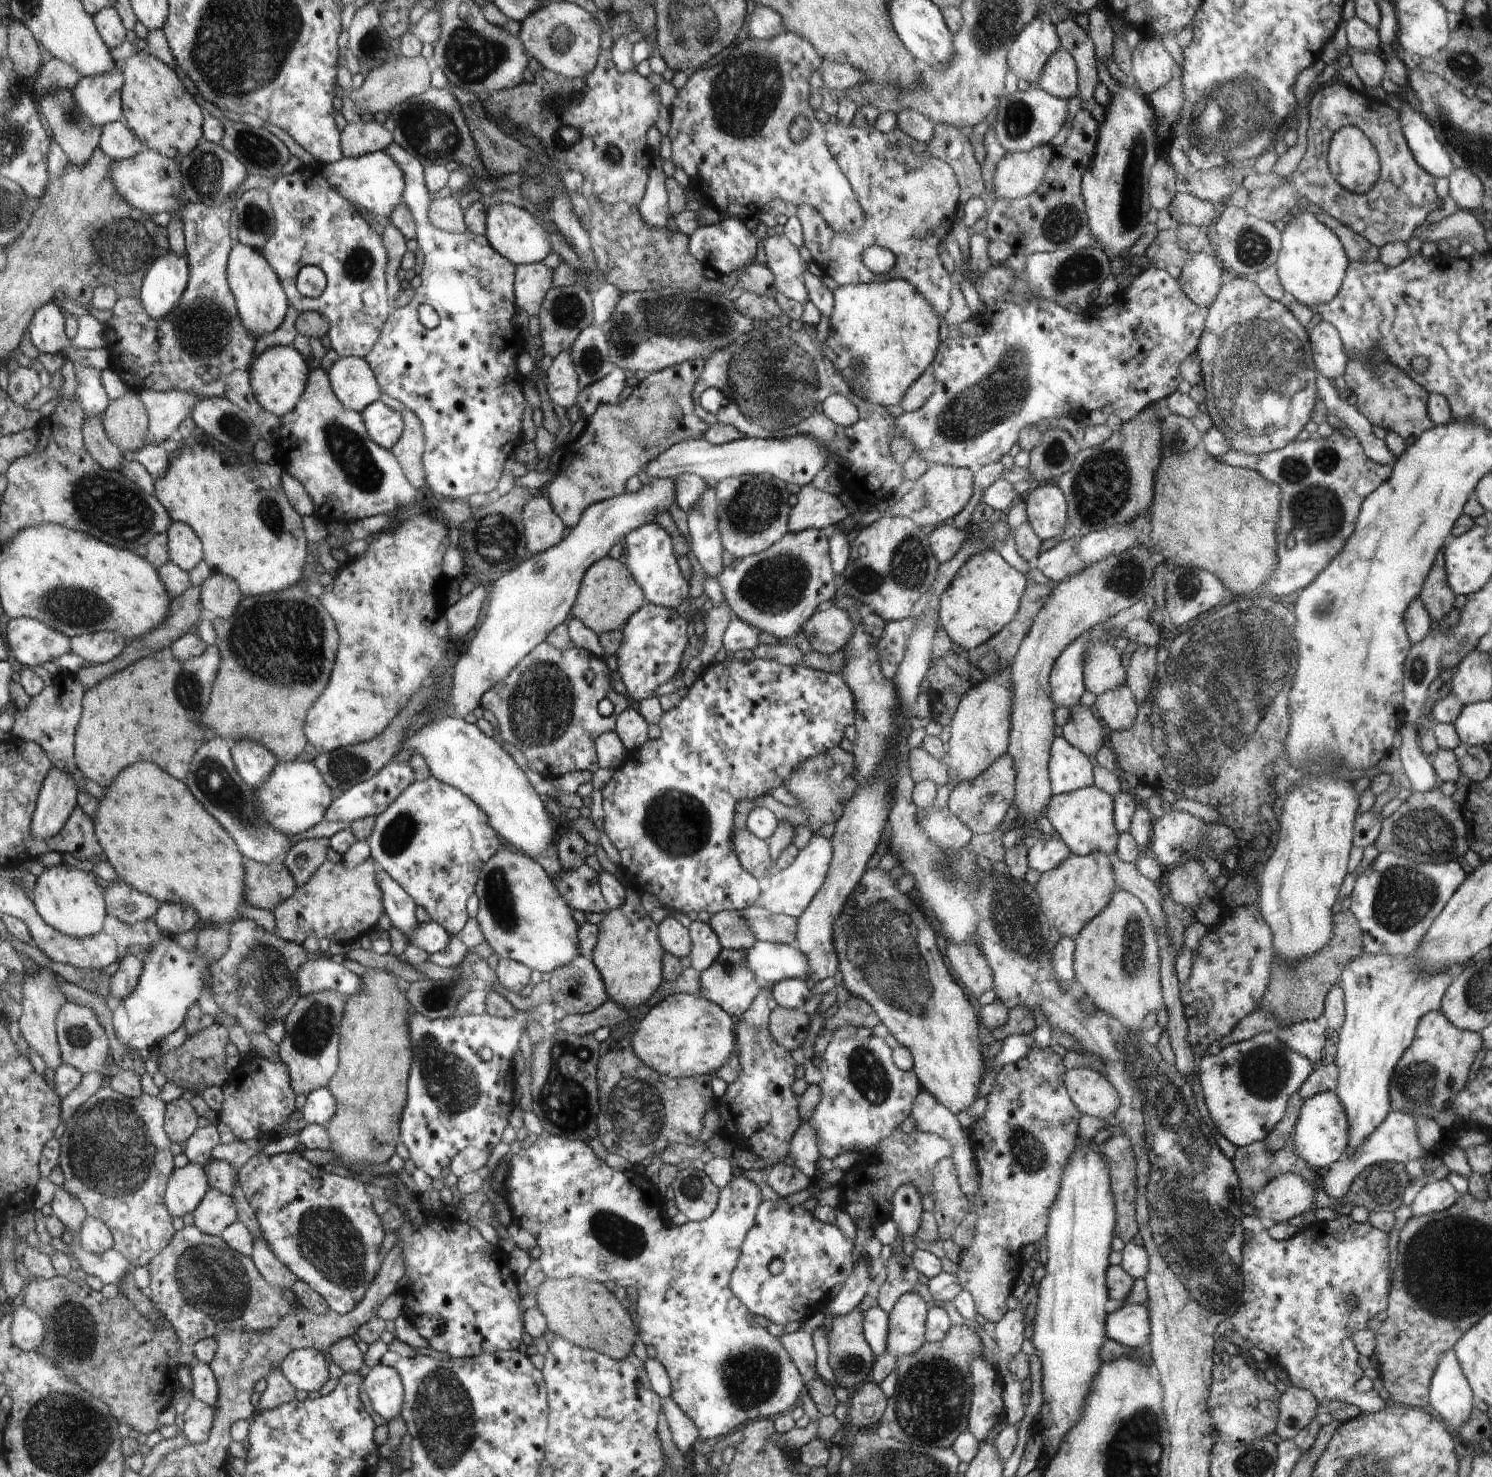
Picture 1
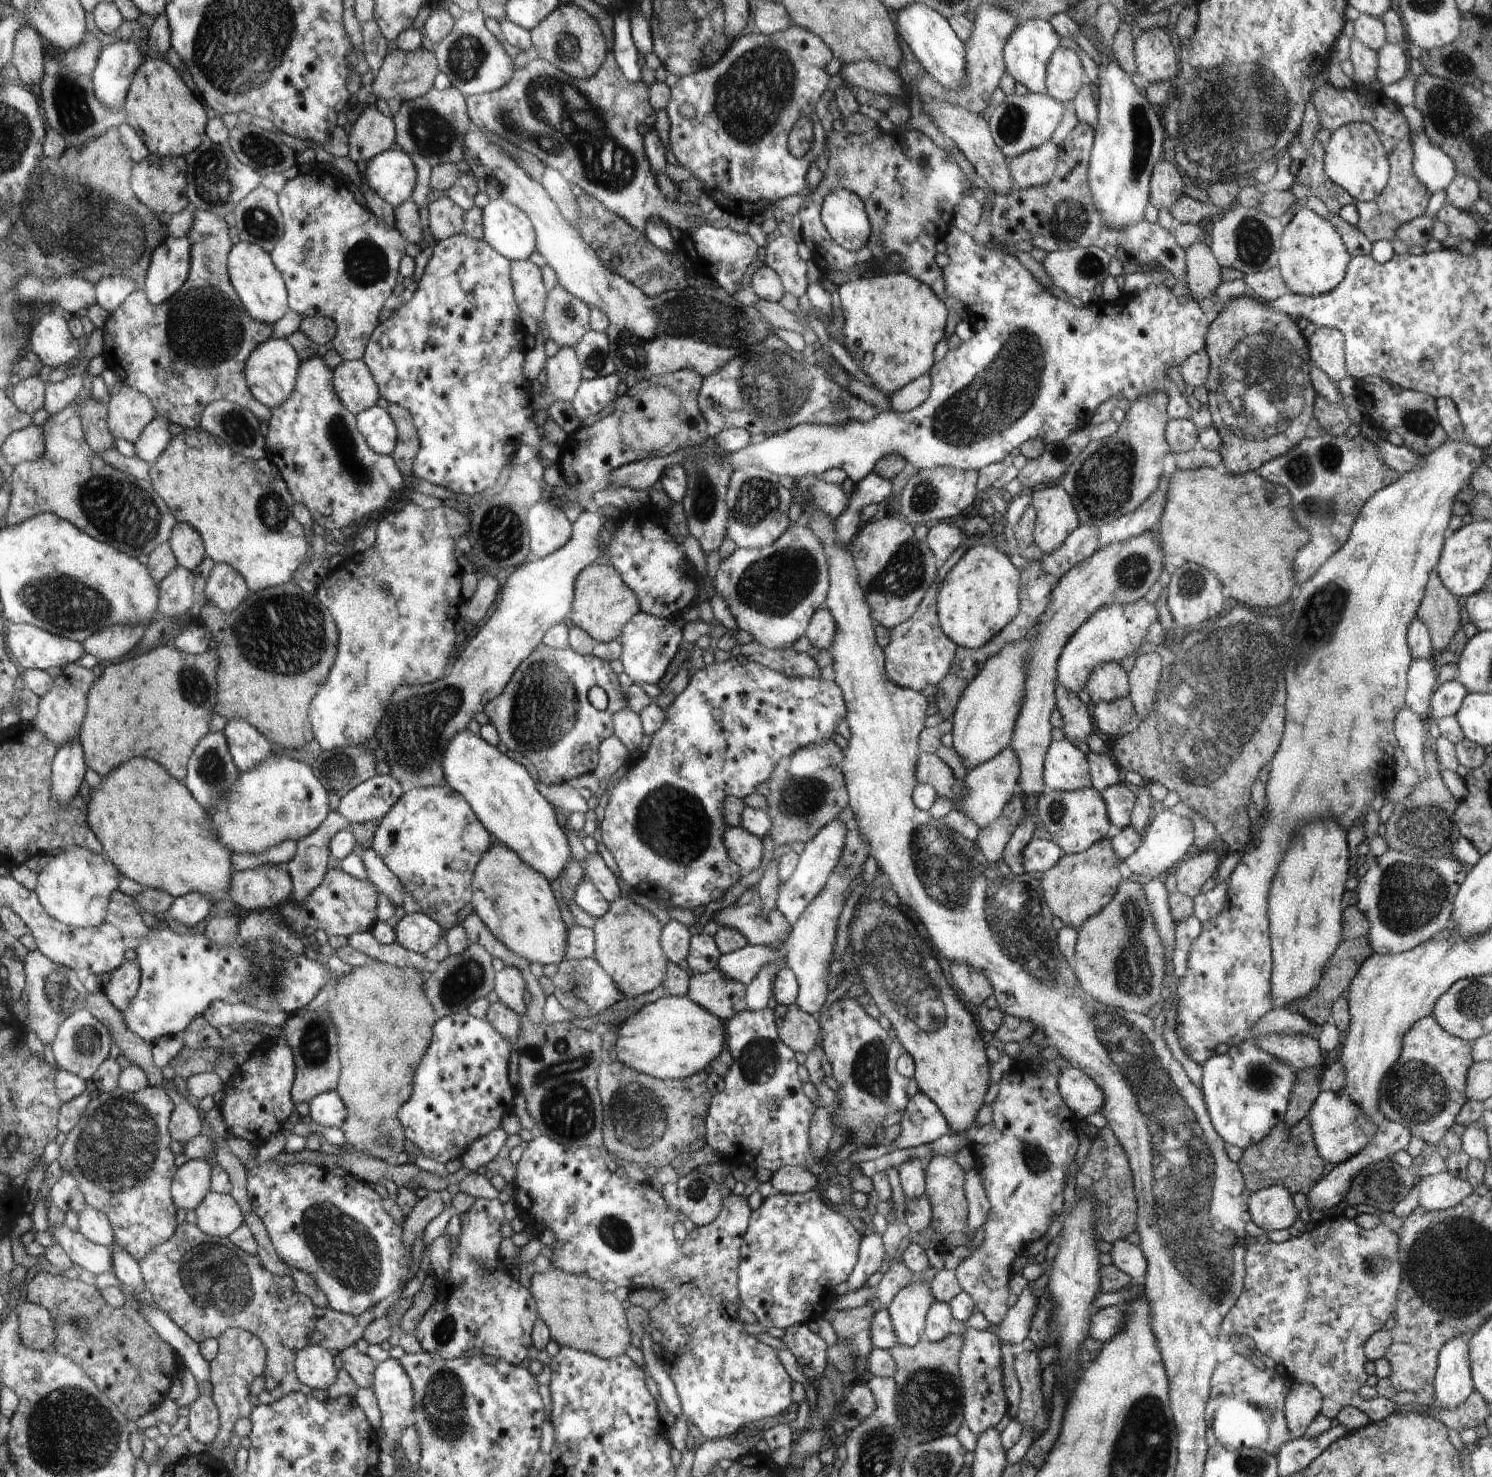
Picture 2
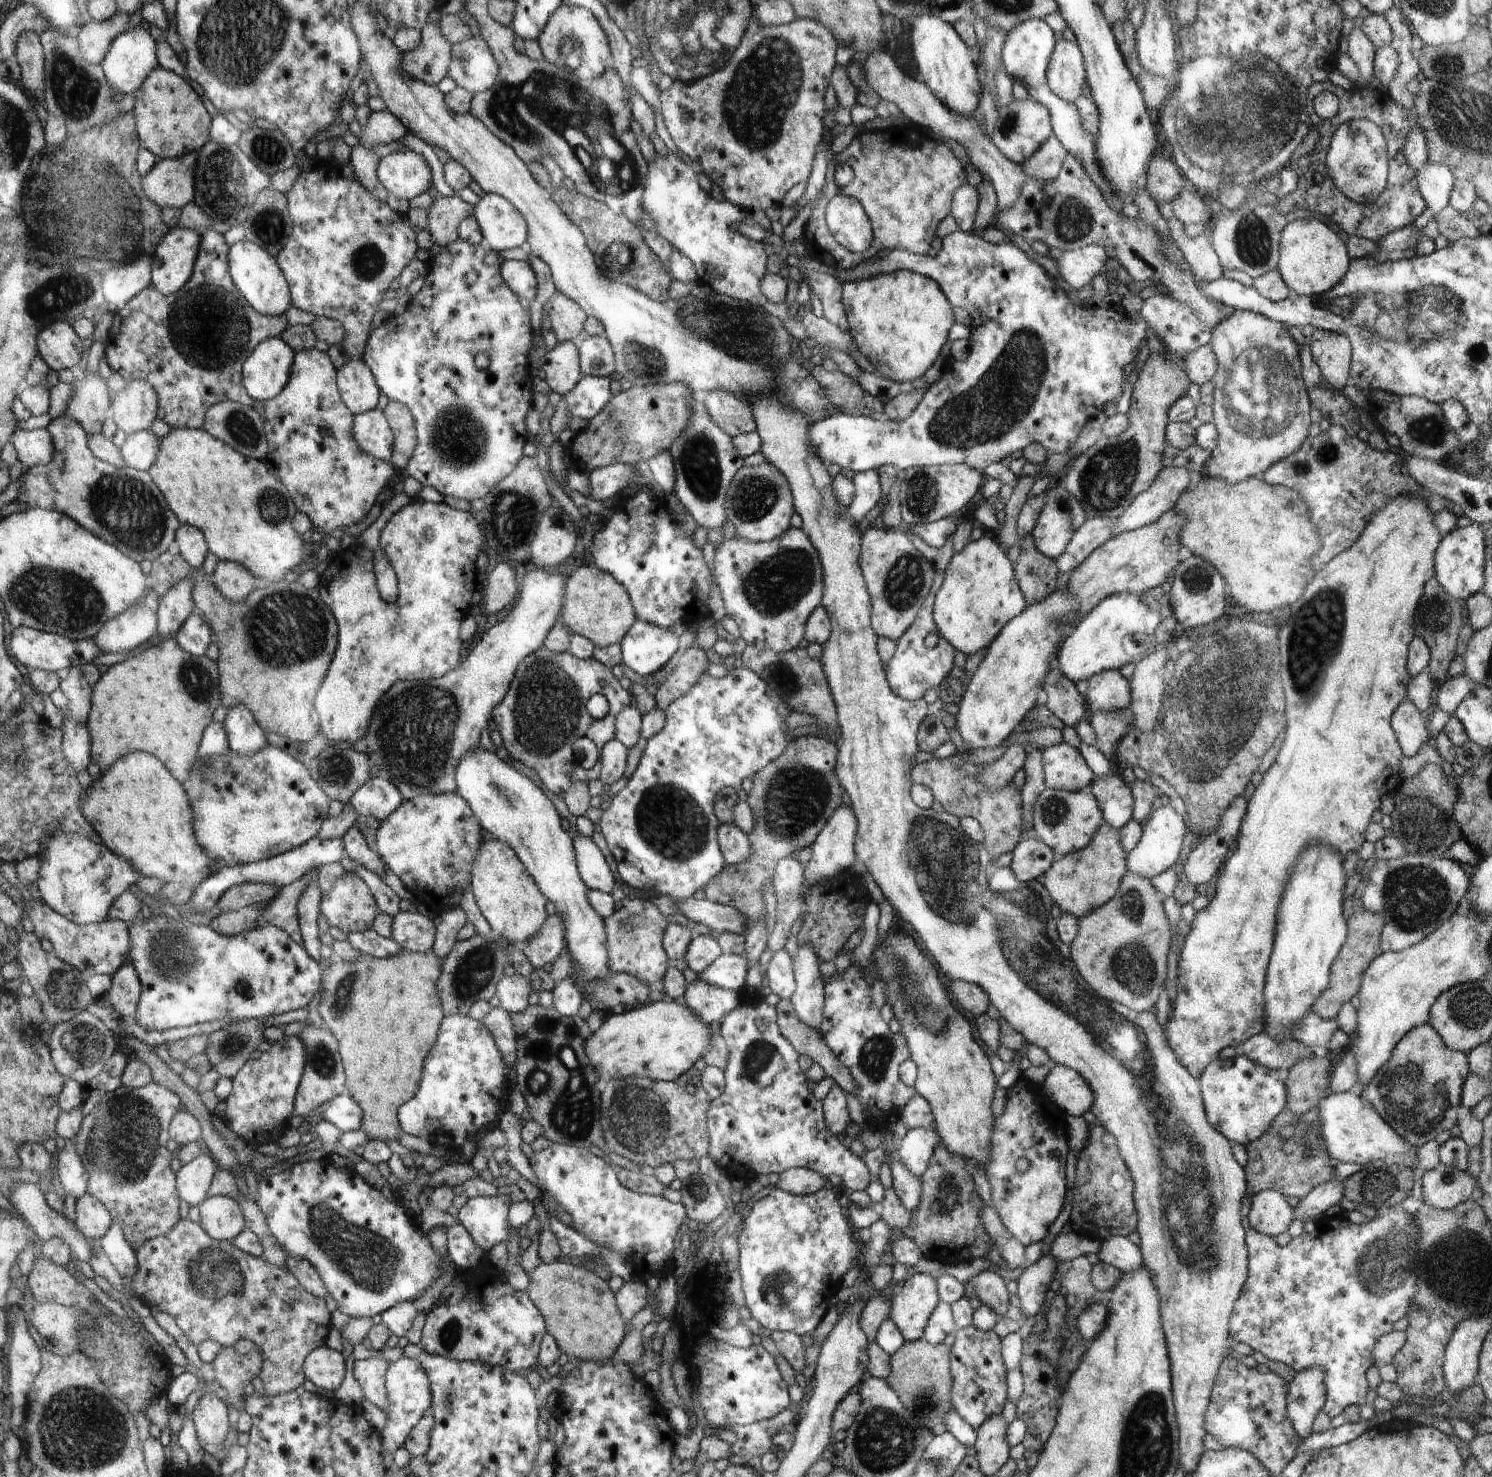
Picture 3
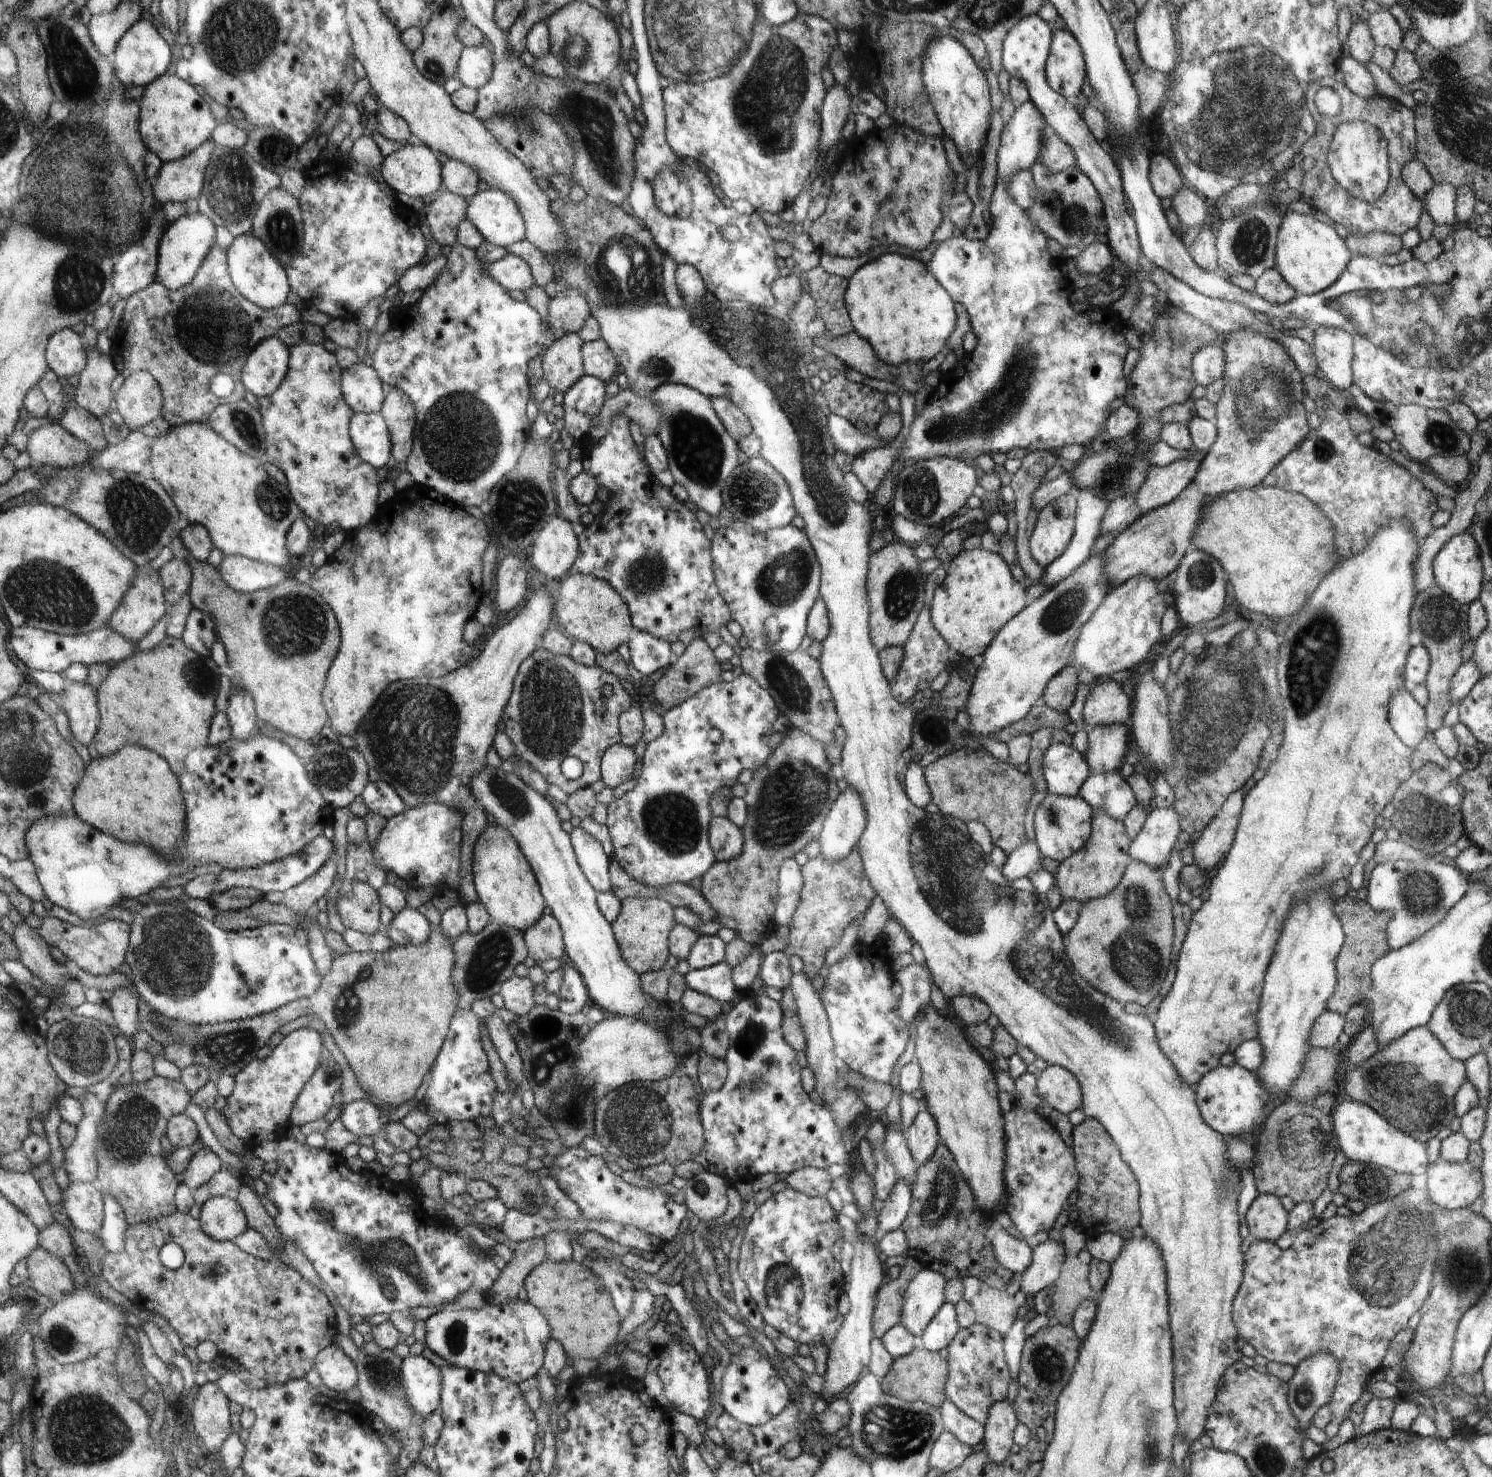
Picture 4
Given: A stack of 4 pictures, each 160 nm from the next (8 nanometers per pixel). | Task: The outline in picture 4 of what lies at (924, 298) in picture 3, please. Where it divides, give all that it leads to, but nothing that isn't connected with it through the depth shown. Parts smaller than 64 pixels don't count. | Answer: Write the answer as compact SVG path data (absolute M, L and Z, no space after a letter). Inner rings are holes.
M886 252L862 265L848 279L845 304L852 317L854 332L867 340L872 345L875 355L890 366L900 367L902 362L914 365L914 362L932 360L944 348L948 336L956 328L953 297L922 261L907 258L896 252Z

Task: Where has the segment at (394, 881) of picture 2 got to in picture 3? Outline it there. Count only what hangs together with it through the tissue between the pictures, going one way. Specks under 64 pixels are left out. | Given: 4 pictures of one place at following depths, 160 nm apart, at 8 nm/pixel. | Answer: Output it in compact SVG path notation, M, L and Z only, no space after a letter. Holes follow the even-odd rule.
M355 826L350 827L350 830L346 831L342 840L346 856L356 860L360 866L374 872L381 878L386 876L388 872L386 863L368 846L364 835L358 828Z

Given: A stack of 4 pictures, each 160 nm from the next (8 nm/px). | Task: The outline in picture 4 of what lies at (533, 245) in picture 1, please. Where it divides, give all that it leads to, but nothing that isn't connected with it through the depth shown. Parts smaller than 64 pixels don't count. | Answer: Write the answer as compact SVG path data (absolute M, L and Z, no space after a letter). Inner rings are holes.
M500 189L484 190L476 193L468 203L467 218L485 238L486 245L506 248L513 242L525 238L525 219L517 201Z

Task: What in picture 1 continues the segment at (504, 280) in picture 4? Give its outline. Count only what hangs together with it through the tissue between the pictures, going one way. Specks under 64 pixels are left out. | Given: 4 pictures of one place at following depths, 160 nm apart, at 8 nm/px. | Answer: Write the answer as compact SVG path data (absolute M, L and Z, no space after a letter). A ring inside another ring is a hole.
M544 263L521 264L517 266L518 308L538 316L545 296L553 286L553 270Z

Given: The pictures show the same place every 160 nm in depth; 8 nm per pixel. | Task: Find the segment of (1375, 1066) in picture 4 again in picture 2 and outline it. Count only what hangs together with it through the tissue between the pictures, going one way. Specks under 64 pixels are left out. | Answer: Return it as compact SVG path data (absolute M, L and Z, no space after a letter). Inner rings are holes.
M1433 1015L1418 1020L1404 1036L1400 1058L1382 1078L1381 1115L1406 1126L1412 1136L1438 1146L1454 1124L1462 1104L1467 1102L1465 1087L1468 1070L1474 1063L1472 1048L1472 1043L1447 1034Z

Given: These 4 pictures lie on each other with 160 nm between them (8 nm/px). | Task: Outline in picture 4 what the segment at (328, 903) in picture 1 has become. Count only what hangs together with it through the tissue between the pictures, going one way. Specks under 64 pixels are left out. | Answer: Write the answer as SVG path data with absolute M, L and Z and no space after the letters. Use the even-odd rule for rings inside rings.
M353 879L352 890L336 902L336 910L346 929L356 929L367 935L378 933L380 900L368 883Z

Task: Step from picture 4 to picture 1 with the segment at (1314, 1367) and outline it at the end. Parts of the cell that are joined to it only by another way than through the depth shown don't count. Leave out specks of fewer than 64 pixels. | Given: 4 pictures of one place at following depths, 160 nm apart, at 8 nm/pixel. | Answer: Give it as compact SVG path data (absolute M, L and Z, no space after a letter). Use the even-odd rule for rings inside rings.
M1291 1385L1280 1396L1275 1433L1283 1441L1294 1439L1302 1428L1312 1422L1320 1410L1321 1405L1312 1392Z

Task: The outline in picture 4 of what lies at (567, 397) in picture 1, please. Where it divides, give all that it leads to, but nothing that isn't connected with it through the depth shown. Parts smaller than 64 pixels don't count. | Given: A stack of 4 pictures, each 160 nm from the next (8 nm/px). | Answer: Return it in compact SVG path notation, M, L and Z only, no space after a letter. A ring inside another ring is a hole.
M577 333L564 335L555 339L549 350L542 356L543 378L555 393L567 393L582 379L582 357L580 354L582 340Z

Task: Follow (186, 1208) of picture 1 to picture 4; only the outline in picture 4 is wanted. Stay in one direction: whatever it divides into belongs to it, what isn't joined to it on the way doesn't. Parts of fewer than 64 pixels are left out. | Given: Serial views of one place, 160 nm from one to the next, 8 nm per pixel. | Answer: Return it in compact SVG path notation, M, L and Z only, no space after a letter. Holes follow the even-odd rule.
M205 1146L192 1159L189 1169L184 1174L184 1182L196 1190L208 1184L222 1170L222 1158L210 1147Z

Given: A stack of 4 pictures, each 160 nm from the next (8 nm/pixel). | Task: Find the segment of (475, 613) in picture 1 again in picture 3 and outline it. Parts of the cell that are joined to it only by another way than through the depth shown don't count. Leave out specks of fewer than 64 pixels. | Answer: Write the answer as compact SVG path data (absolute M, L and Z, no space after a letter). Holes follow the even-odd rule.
M498 564L488 576L488 584L483 587L485 595L480 597L478 602L481 603L485 616L500 612L508 604L516 602L518 586L514 568L508 564Z

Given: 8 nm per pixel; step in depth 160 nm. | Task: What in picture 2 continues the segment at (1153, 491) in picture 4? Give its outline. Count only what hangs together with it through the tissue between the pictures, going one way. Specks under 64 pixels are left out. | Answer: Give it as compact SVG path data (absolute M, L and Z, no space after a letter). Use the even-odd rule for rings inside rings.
M1164 472L1158 490L1144 504L1140 504L1136 510L1124 514L1118 520L1104 523L1098 529L1097 535L1100 548L1104 548L1108 544L1126 542L1126 540L1133 536L1140 536L1140 534L1152 530L1152 526L1160 520L1164 510L1170 476L1169 472Z

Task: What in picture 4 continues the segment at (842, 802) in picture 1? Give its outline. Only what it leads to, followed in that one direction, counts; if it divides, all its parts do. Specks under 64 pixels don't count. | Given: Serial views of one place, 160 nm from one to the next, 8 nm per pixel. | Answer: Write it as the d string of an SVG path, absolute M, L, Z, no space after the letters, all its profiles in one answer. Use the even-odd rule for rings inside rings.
M791 728L784 735L784 739L769 756L766 764L753 772L751 781L745 787L746 794L743 799L747 804L747 819L742 828L745 835L744 850L736 859L715 862L701 876L700 892L716 910L716 922L722 927L734 930L744 942L754 946L766 946L772 931L778 926L774 915L778 906L780 865L794 856L802 856L802 852L806 852L806 848L810 848L810 844L820 838L830 807L842 790L836 787L823 746L808 733L796 728Z

